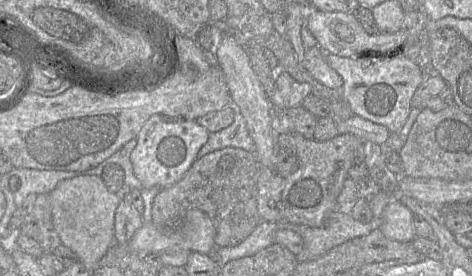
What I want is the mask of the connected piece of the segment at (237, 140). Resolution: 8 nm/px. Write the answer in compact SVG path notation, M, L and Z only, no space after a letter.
M237 107L234 110L233 123L220 131L211 132L207 142L198 151L197 159L226 147L241 148L255 156L256 145L249 135L246 121Z

